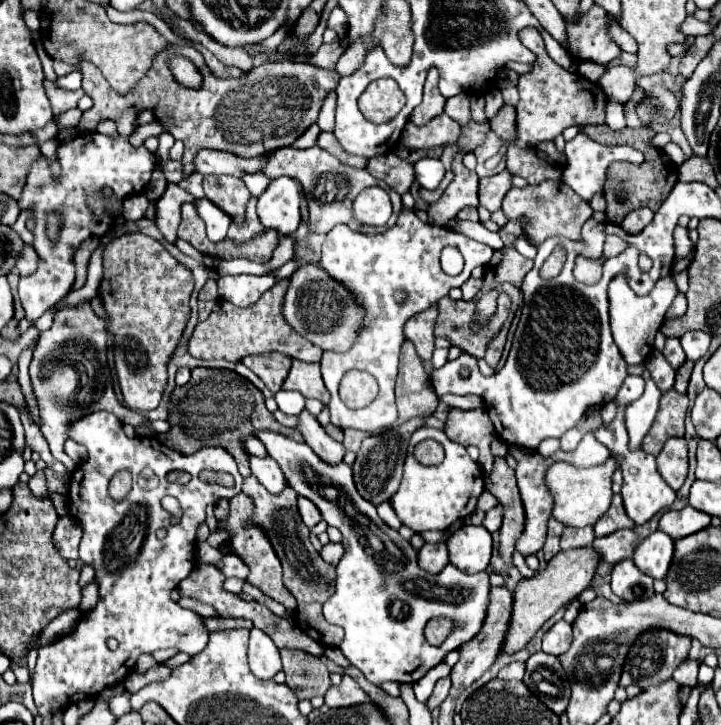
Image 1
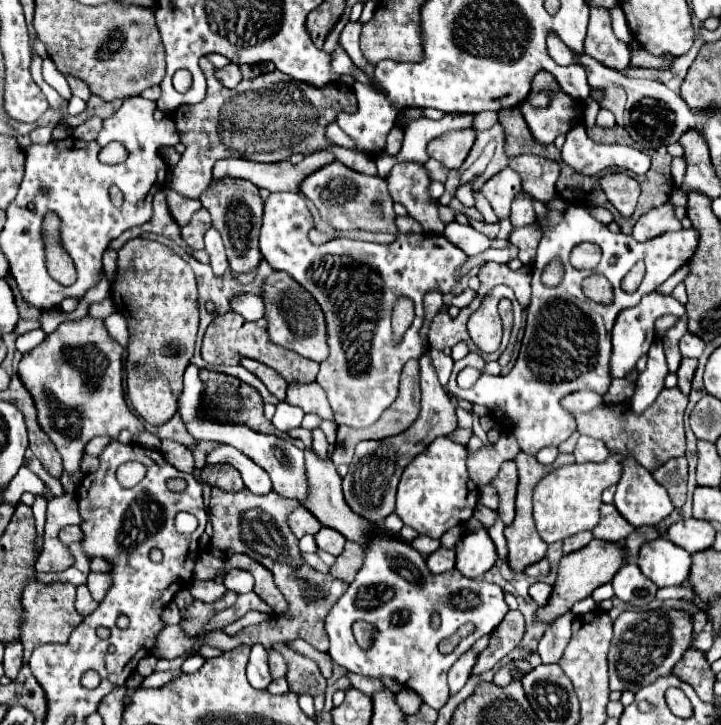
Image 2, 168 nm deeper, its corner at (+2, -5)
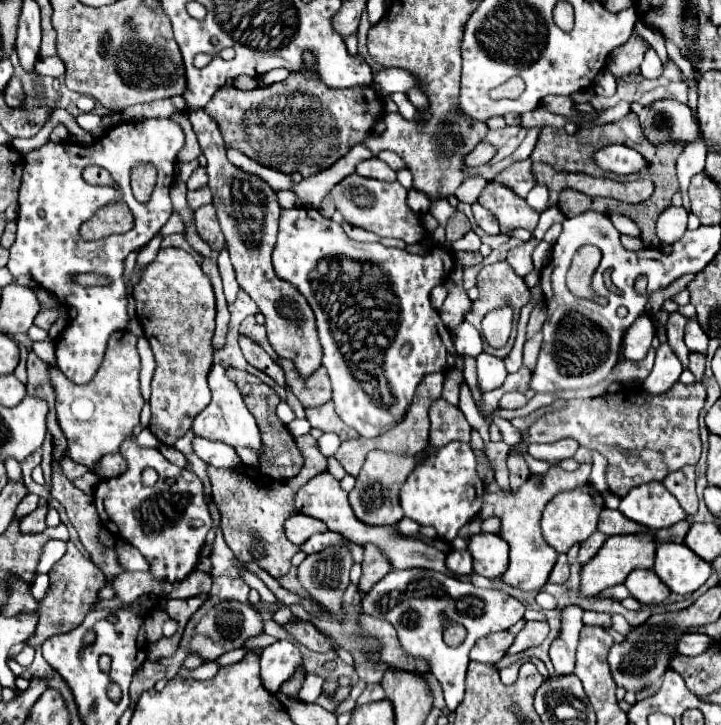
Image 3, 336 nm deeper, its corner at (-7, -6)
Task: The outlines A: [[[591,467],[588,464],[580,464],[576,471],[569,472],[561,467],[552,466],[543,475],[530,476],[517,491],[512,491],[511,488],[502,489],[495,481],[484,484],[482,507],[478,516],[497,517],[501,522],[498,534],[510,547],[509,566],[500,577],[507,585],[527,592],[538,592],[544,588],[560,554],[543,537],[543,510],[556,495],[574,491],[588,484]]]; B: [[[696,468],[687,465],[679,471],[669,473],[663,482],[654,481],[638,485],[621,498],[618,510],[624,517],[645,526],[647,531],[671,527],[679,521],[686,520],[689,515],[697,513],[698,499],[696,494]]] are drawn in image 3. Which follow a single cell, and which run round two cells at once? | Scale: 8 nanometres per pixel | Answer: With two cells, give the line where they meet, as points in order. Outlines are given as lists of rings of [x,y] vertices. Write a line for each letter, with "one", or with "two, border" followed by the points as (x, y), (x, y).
A: one
B: two, border (663, 482), (663, 486), (688, 515)

